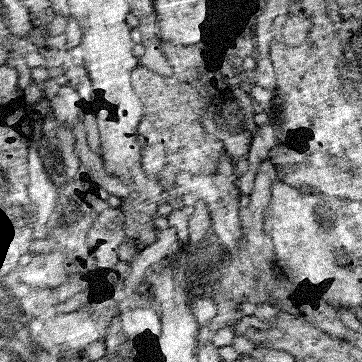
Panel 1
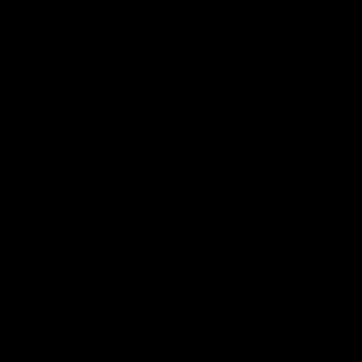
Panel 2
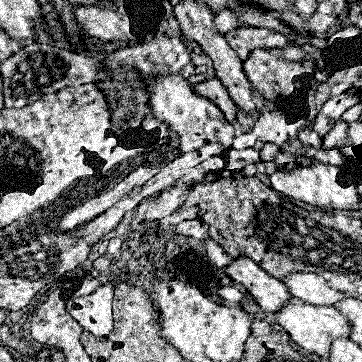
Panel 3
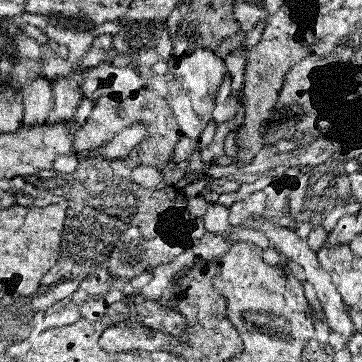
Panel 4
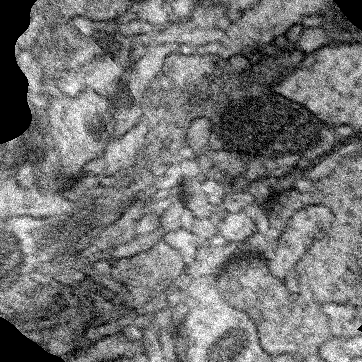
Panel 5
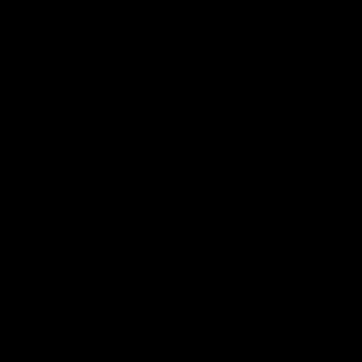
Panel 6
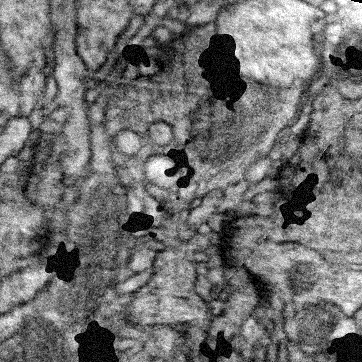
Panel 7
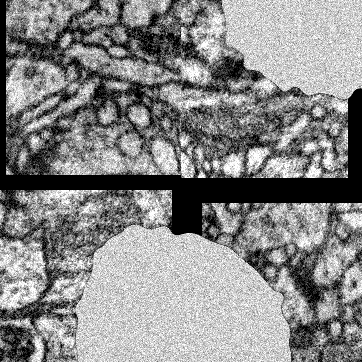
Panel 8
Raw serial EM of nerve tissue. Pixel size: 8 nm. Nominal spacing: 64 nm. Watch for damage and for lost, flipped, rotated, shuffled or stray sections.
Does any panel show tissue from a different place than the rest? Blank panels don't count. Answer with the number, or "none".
3

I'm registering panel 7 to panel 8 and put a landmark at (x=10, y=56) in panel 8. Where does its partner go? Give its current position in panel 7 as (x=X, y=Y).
(x=75, y=4)

